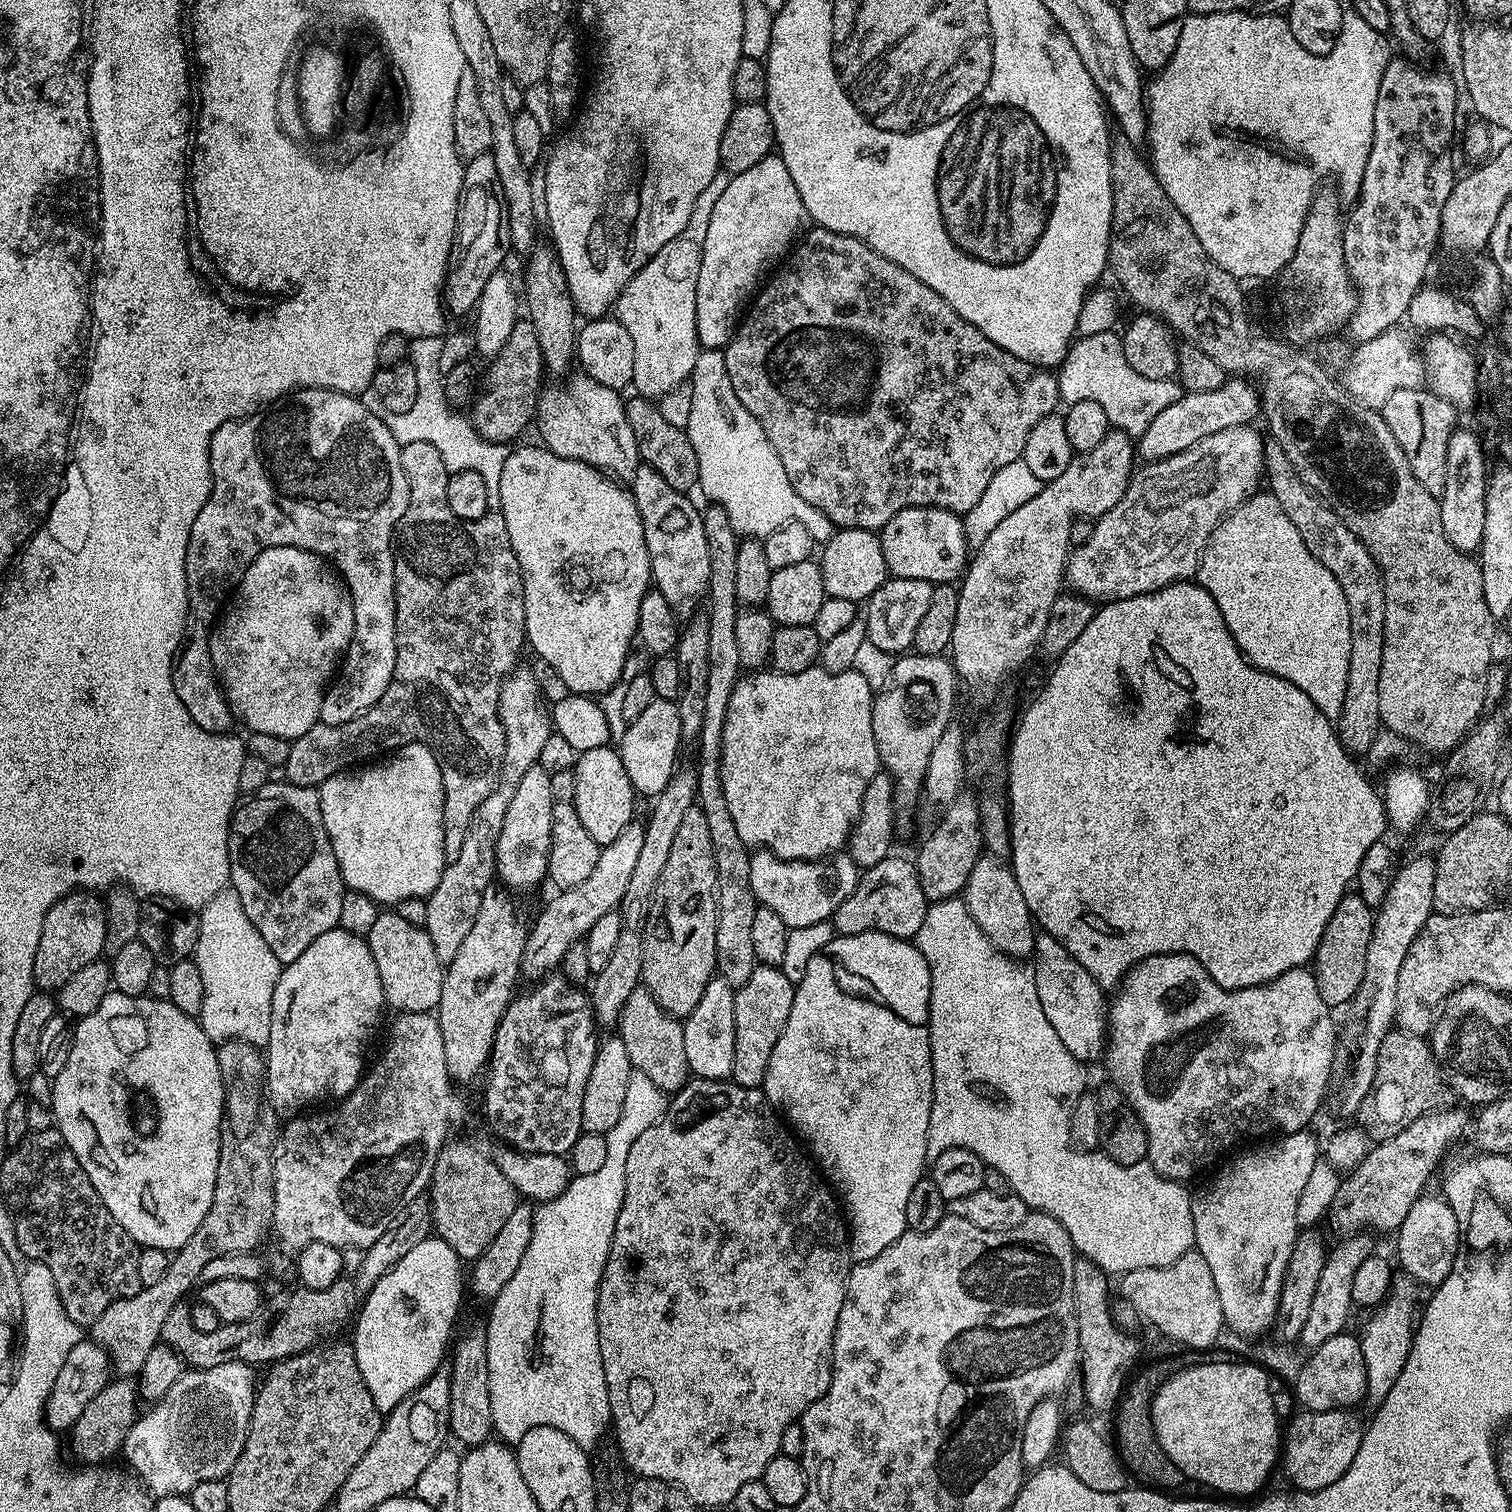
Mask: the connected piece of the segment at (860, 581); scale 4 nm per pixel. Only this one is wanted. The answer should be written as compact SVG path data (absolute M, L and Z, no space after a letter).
M841 528L835 531L828 543L823 545L818 563L822 570L825 593L834 598L867 601L890 576L886 558L882 558L879 535L867 528Z

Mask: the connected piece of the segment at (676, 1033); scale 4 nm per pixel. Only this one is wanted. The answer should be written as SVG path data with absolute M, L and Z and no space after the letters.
M638 987L634 994L630 994L630 998L626 998L626 1006L622 1006L620 1015L618 1035L626 1046L626 1054L630 1054L633 1069L646 1074L646 1078L650 1078L650 1082L654 1082L658 1090L666 1094L675 1094L688 1083L690 1073L686 1062L683 1023L662 1010L647 988Z

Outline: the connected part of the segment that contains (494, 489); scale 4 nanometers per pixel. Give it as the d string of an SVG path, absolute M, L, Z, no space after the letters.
M444 336L409 339L407 363L414 366L414 375L418 377L418 394L414 398L414 406L410 406L405 416L399 417L398 424L404 428L393 427L392 433L402 446L410 442L430 442L430 446L435 446L438 454L442 454L442 462L446 462L449 474L462 470L475 470L482 474L486 481L489 509L496 510L500 506L498 486L502 478L502 466L506 462L509 449L479 436L469 417L453 408L444 397L444 373L440 371L443 341Z

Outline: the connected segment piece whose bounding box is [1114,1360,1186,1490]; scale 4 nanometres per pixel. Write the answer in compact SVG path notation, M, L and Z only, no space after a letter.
M1160 1360L1149 1368L1141 1367L1136 1375L1129 1379L1124 1395L1120 1397L1120 1403L1116 1405L1114 1419L1116 1419L1116 1436L1114 1444L1120 1453L1120 1459L1124 1461L1125 1469L1133 1477L1136 1476L1141 1485L1157 1490L1176 1490L1180 1483L1185 1483L1184 1473L1170 1462L1170 1458L1162 1450L1162 1446L1156 1437L1156 1431L1152 1425L1152 1394L1154 1389L1163 1384L1174 1371L1174 1365L1168 1360Z

